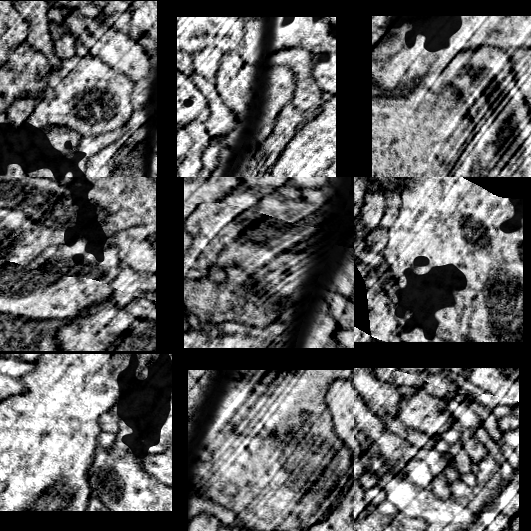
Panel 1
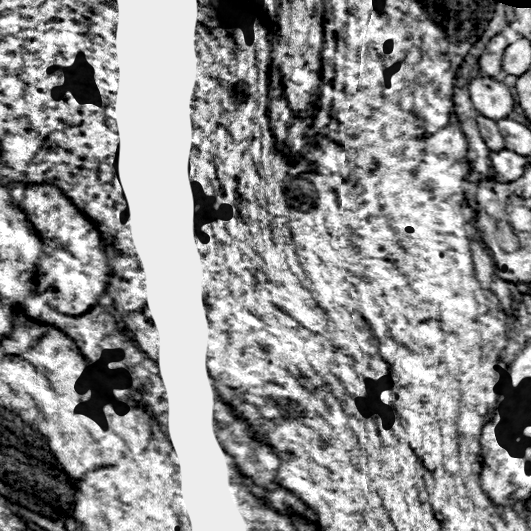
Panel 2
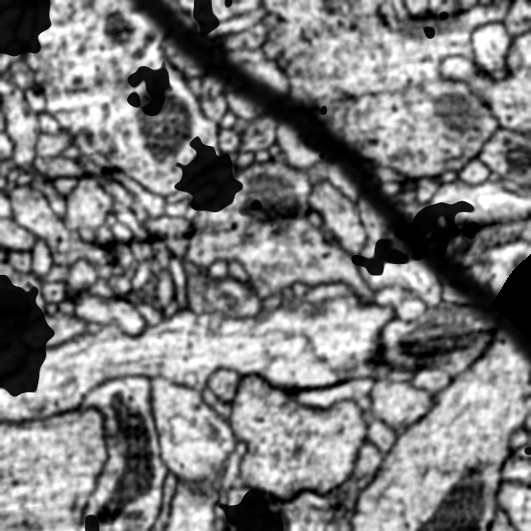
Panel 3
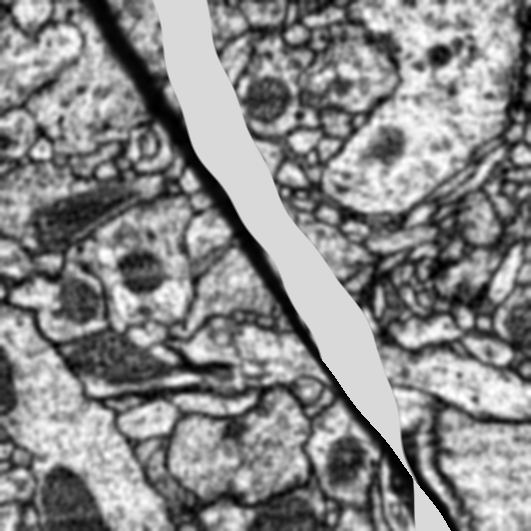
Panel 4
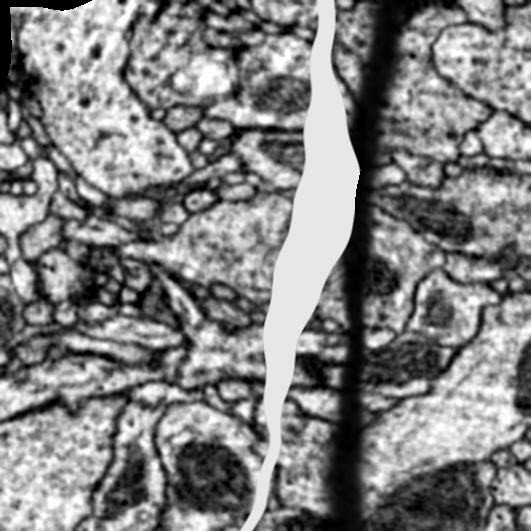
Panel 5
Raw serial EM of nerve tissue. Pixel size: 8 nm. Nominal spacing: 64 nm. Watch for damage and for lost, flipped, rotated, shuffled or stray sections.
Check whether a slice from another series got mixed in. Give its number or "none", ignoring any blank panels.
2

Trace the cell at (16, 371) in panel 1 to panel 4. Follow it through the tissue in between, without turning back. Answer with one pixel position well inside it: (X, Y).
(125, 403)

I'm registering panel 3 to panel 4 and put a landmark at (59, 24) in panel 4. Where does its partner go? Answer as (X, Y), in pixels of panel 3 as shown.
(462, 53)

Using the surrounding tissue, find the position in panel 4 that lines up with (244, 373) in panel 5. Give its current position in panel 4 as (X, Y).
(289, 372)

